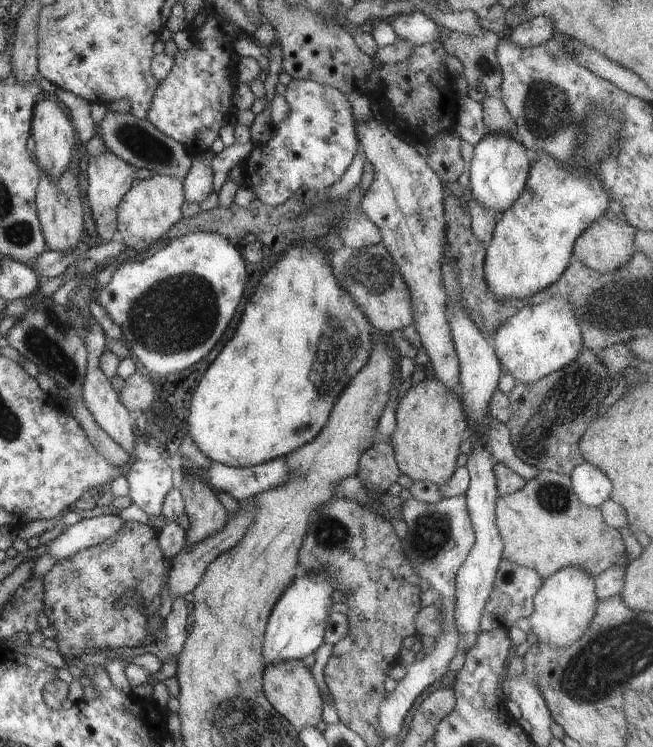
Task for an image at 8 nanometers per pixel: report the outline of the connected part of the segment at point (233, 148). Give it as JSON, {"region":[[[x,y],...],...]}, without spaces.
{"region":[[[252,141],[246,142],[246,144],[233,143],[230,146],[224,147],[220,153],[216,153],[213,156],[210,162],[214,174],[214,191],[217,193],[220,192],[220,188],[222,188],[222,185],[226,182],[226,178],[228,178],[232,168],[238,165],[244,165],[254,145]]]}

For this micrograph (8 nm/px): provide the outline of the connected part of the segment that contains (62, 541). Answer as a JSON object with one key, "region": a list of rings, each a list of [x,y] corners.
{"region":[[[99,515],[80,519],[70,525],[57,538],[46,544],[44,553],[52,556],[55,562],[74,556],[76,552],[104,542],[122,528],[124,520],[120,515]]]}

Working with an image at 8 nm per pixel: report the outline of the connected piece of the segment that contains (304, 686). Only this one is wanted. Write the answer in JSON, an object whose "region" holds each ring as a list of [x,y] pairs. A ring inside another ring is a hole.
{"region":[[[302,659],[266,665],[262,686],[270,704],[299,731],[306,726],[316,727],[318,722],[323,720],[322,695],[320,695],[320,690],[312,672],[310,672],[310,668],[304,664]]]}

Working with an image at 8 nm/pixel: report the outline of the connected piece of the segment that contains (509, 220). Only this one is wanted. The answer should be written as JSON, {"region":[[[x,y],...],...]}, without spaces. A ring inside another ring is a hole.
{"region":[[[544,152],[537,154],[539,158],[530,168],[524,192],[520,194],[520,198],[516,198],[512,208],[500,214],[492,240],[487,244],[483,264],[486,284],[490,292],[502,300],[526,298],[556,282],[572,262],[576,239],[610,208],[611,195],[608,190],[604,190],[596,174],[570,174],[568,170],[564,170],[564,166],[560,166],[560,162],[556,162],[556,158]]]}

